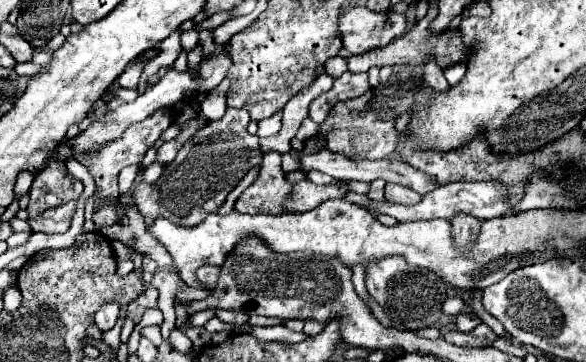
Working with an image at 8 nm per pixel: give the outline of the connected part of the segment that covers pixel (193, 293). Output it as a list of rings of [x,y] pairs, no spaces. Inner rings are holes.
[[[187,287],[186,289],[178,292],[176,299],[179,299],[183,302],[201,300],[208,297],[210,293],[211,292],[209,290]]]

